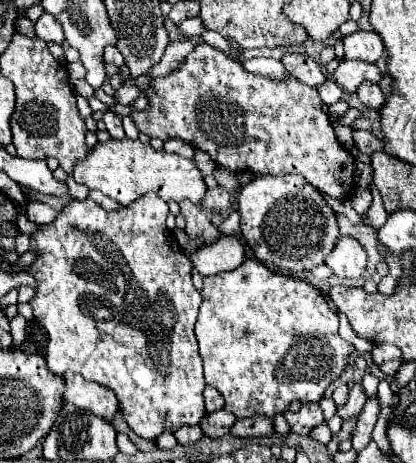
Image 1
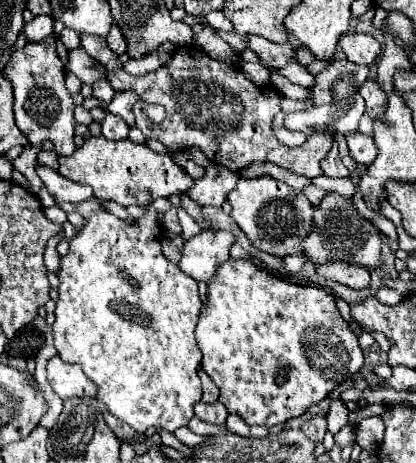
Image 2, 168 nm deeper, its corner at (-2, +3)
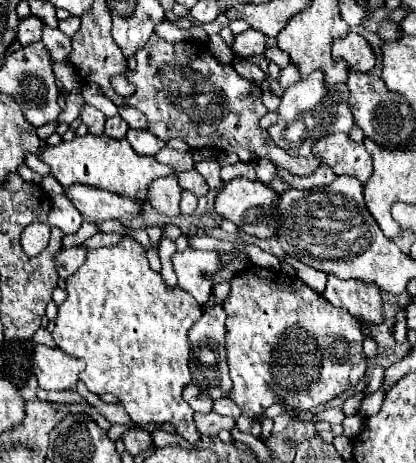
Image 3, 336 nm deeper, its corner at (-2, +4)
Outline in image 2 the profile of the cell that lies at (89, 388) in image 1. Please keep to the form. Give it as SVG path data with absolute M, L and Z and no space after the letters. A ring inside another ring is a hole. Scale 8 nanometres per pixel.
M52 357L46 365L48 383L62 397L96 397L96 385L84 375L80 365L62 363L58 357Z

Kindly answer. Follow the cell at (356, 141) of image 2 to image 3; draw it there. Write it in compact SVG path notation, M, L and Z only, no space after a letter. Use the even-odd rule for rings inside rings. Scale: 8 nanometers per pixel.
M330 134L314 142L312 154L320 158L336 176L354 176L362 184L372 176L372 158L364 144L348 138L348 134Z

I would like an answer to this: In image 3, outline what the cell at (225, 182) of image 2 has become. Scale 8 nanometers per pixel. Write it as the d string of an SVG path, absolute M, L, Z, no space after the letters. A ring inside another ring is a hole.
M186 170L178 174L178 184L182 190L188 190L196 196L206 196L208 194L208 184L206 180L196 172L196 170Z

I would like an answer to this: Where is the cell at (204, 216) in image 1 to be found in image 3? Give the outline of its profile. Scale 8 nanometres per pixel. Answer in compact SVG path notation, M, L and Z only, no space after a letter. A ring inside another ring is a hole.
M182 192L182 202L180 202L182 214L192 216L194 210L196 210L196 206L198 206L198 196L194 196L192 192Z

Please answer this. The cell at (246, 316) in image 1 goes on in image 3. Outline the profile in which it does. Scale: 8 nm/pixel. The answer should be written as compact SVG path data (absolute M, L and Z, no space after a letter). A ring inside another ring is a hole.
M250 266L250 268L244 268L240 270L232 280L232 290L230 290L230 296L224 300L224 310L228 314L226 318L226 328L228 328L228 336L226 336L226 350L228 350L228 366L230 366L230 378L232 378L232 390L228 394L228 398L242 410L244 416L248 418L256 418L256 416L262 416L262 412L276 404L276 402L284 402L288 406L292 406L294 410L312 410L316 406L322 406L330 400L334 400L338 394L346 392L348 388L356 386L364 374L366 374L366 356L364 356L364 350L362 350L362 342L364 342L364 330L362 330L362 324L352 318L348 312L344 312L342 308L336 308L332 304L328 304L328 300L324 300L322 294L314 292L312 288L308 288L304 282L300 282L296 276L288 276L284 272L276 272L276 270L268 270L268 268L260 268L260 266Z

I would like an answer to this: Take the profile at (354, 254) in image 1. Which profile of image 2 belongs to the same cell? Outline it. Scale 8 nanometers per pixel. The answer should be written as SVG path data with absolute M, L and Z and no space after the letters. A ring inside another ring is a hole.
M326 261L324 265L320 265L318 275L344 283L352 289L364 289L370 285L370 271L368 269L360 269L360 265L356 263L348 263L348 261Z

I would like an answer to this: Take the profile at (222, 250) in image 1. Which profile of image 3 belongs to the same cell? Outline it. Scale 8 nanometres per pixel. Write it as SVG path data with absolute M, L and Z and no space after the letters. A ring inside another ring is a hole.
M186 248L184 252L176 252L170 262L178 276L178 286L190 296L194 296L200 306L206 304L212 288L210 274L216 274L220 270L218 252Z

